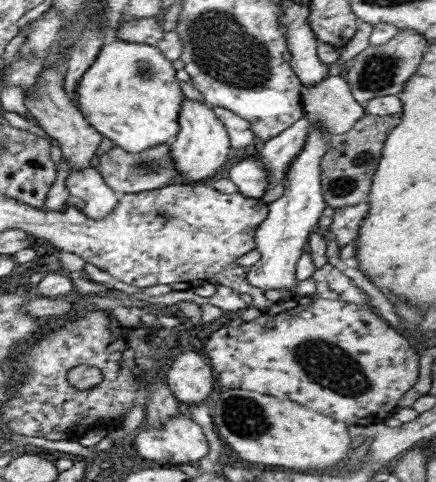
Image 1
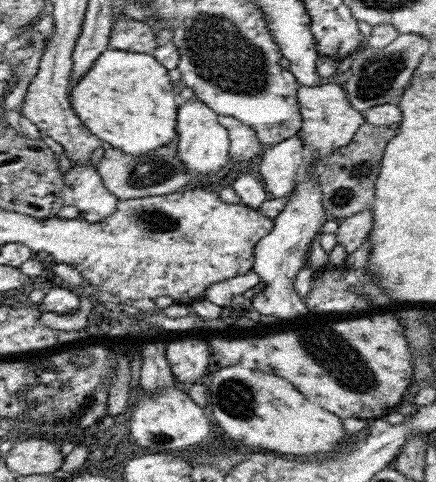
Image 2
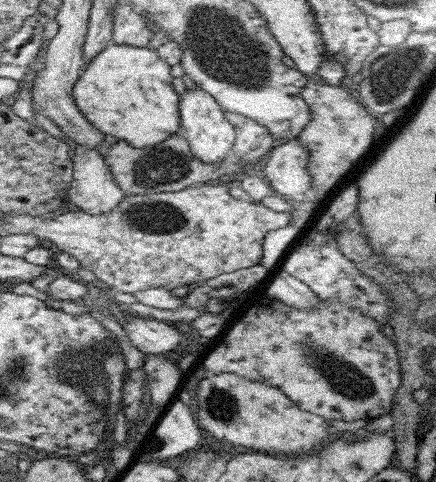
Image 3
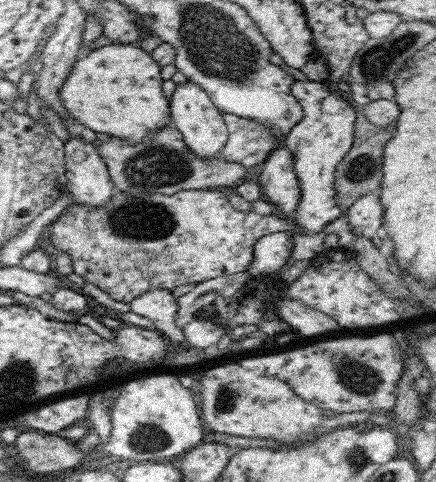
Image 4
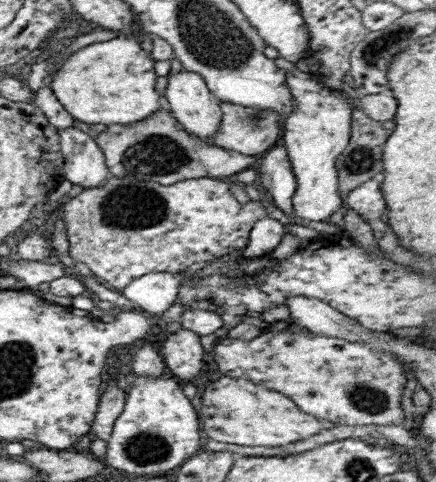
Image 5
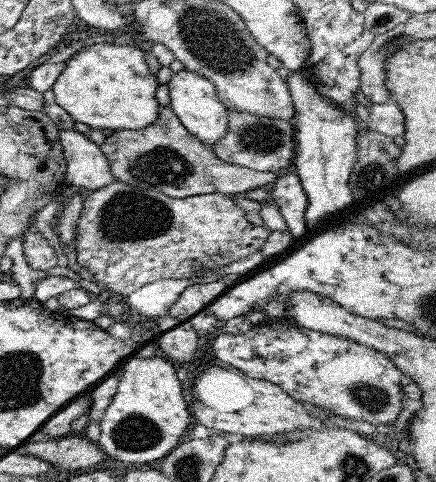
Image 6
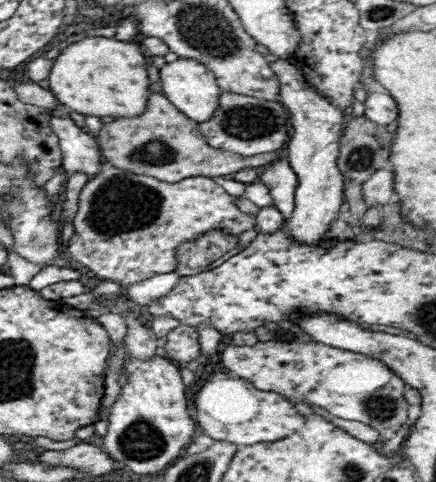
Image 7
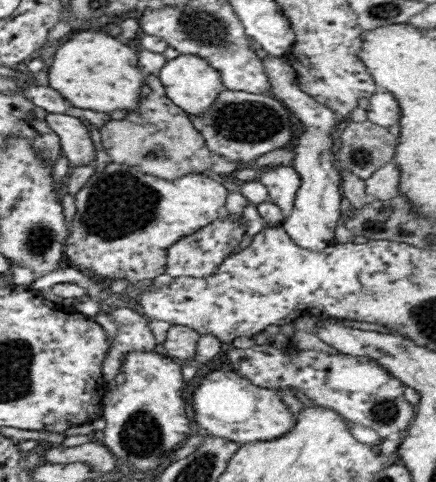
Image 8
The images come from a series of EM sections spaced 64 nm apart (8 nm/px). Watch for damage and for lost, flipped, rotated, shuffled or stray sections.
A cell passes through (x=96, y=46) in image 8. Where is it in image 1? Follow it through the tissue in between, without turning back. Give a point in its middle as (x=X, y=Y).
(x=131, y=94)

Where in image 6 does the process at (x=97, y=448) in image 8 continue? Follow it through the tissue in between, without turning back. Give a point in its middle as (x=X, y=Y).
(x=72, y=452)

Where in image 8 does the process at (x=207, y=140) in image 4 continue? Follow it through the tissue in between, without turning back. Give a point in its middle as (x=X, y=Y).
(x=190, y=82)

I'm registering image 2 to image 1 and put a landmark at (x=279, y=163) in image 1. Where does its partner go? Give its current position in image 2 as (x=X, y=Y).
(x=280, y=173)

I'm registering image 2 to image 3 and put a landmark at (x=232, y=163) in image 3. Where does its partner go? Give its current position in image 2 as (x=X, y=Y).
(x=226, y=166)

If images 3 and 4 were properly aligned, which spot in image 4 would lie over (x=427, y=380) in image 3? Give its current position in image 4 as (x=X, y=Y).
(x=429, y=369)

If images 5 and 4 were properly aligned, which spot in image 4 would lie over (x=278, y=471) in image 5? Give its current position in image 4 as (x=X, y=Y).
(x=275, y=461)

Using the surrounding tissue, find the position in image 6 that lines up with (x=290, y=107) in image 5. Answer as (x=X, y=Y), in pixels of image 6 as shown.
(x=299, y=122)

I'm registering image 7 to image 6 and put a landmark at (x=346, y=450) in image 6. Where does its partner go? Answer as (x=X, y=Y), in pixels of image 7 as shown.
(x=350, y=456)

